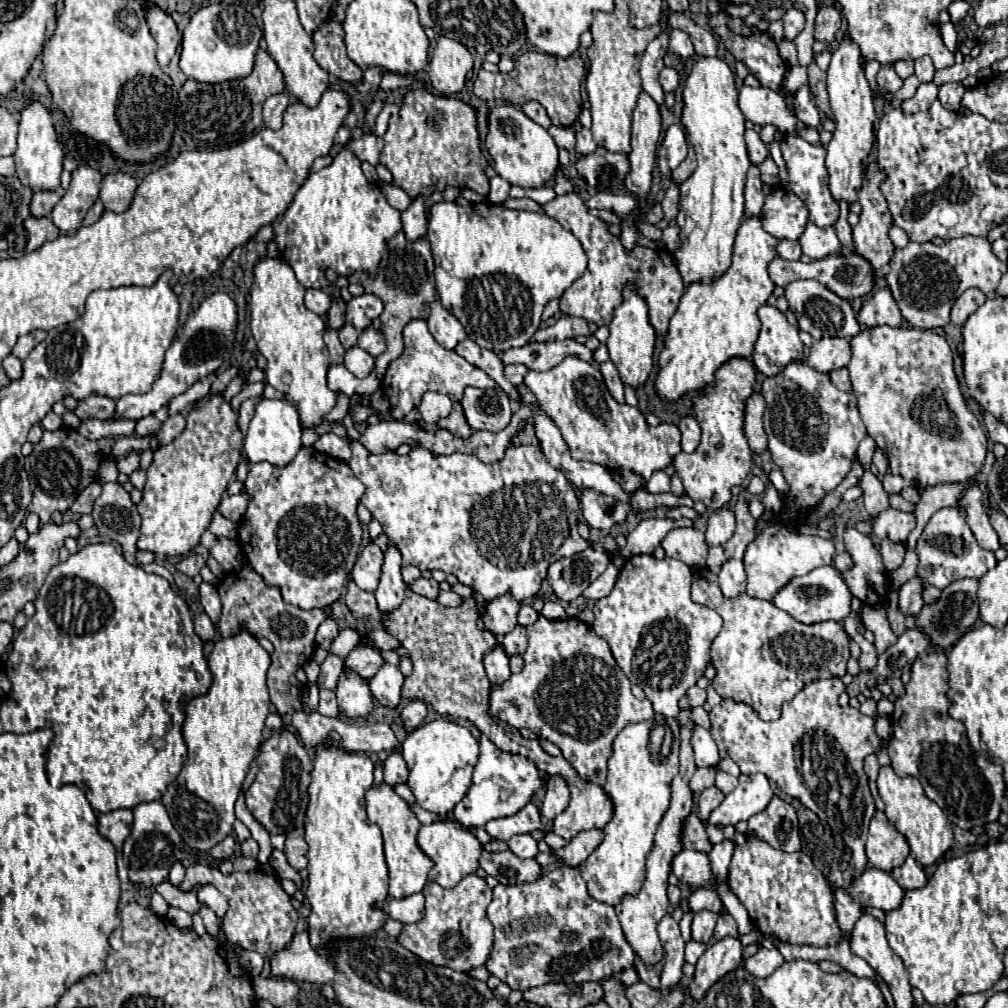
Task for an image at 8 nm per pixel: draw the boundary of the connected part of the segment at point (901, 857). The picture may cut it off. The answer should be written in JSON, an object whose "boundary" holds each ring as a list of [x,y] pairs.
{"boundary":[[[875,812],[875,816],[871,818],[865,850],[869,864],[885,872],[901,866],[909,856],[907,840],[895,830],[895,826],[887,820],[883,812]]]}

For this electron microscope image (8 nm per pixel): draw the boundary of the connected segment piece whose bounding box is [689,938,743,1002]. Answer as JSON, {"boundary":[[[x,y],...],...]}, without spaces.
{"boundary":[[[723,938],[707,948],[695,966],[695,976],[689,984],[689,994],[693,1000],[699,1002],[721,976],[735,970],[741,964],[741,954],[743,946],[735,938]]]}

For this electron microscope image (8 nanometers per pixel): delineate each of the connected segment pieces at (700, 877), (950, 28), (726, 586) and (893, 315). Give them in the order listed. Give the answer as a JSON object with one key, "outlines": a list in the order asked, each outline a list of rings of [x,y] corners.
{"outlines":[[[[683,848],[671,860],[671,872],[679,878],[679,882],[695,888],[707,888],[711,880],[711,864],[705,852]]],[[[951,22],[947,24],[941,24],[941,36],[943,36],[943,42],[945,46],[955,52],[957,50],[957,32],[955,32],[955,26]]],[[[727,560],[719,572],[719,586],[725,598],[735,598],[745,592],[747,574],[743,568],[743,560]]],[[[889,288],[877,290],[871,296],[871,300],[867,300],[863,304],[861,312],[857,314],[857,320],[865,328],[873,328],[873,326],[881,326],[881,324],[899,328],[903,324],[903,316],[901,316],[897,302],[893,300]]]]}

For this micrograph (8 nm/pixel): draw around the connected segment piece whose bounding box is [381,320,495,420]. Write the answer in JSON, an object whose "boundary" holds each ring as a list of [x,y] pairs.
{"boundary":[[[411,320],[403,328],[403,344],[403,354],[389,364],[387,374],[381,380],[381,390],[391,402],[391,416],[395,420],[403,420],[413,408],[417,408],[421,396],[429,390],[441,392],[449,396],[453,402],[457,402],[463,398],[463,388],[467,384],[477,388],[495,388],[495,382],[483,370],[463,360],[455,350],[445,350],[443,346],[439,346],[431,336],[425,320]]]}

